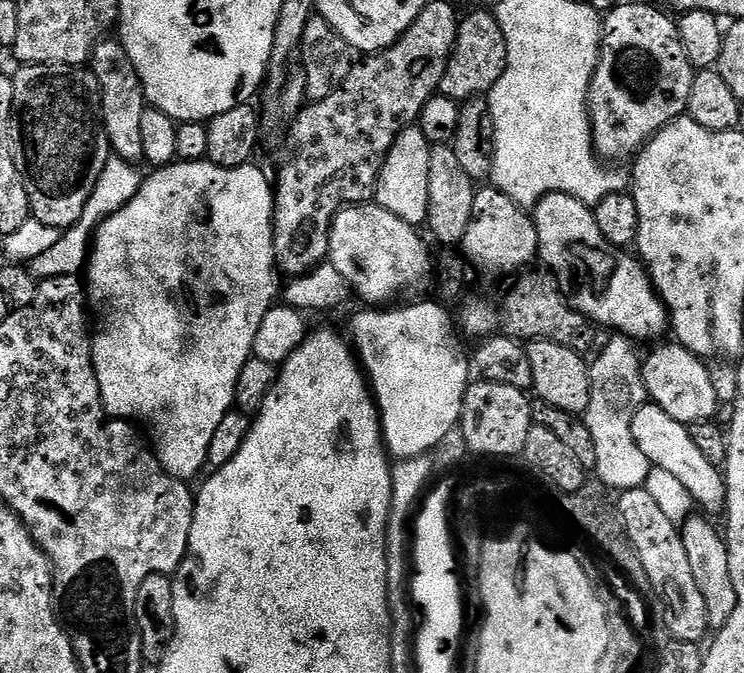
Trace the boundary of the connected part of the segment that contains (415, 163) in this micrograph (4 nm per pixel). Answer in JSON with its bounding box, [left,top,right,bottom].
[375,126,433,225]

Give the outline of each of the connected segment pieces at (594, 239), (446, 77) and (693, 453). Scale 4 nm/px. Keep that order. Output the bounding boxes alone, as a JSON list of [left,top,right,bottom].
[[534,192,669,342],[439,11,507,102],[633,402,728,513]]

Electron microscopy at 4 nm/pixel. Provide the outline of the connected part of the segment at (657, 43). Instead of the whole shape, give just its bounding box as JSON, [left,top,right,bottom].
[588,2,694,162]

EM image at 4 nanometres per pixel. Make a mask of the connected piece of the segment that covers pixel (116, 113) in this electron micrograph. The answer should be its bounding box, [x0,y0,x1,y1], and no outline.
[90,38,146,165]

